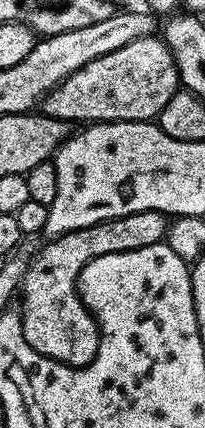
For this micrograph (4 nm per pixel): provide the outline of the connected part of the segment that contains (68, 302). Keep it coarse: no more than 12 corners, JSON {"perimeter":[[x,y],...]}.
{"perimeter":[[140,211],[53,238],[27,264],[22,329],[40,355],[91,365],[97,321],[78,294],[100,255],[163,244]]}

